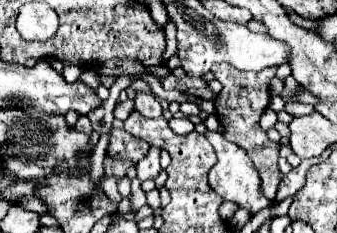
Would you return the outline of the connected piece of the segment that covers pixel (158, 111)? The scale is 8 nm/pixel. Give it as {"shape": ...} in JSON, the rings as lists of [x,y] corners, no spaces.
{"shape":[[[138,91],[136,99],[134,99],[134,107],[144,117],[150,117],[150,119],[162,117],[162,107],[156,101],[156,97],[154,97],[152,91]]]}

